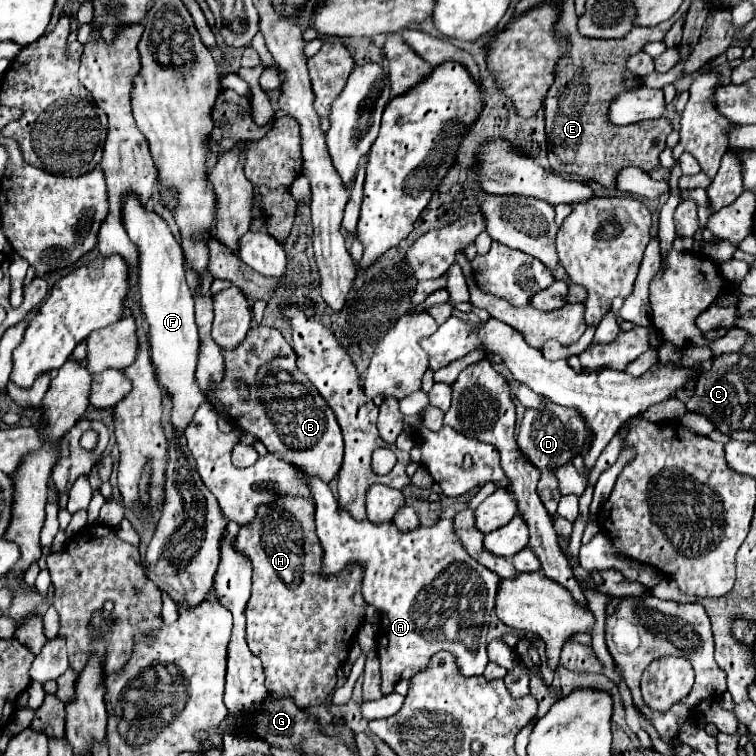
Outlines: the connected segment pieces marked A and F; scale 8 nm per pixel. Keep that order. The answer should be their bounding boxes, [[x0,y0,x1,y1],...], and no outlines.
[[292,465,498,695],[124,195,206,437]]

